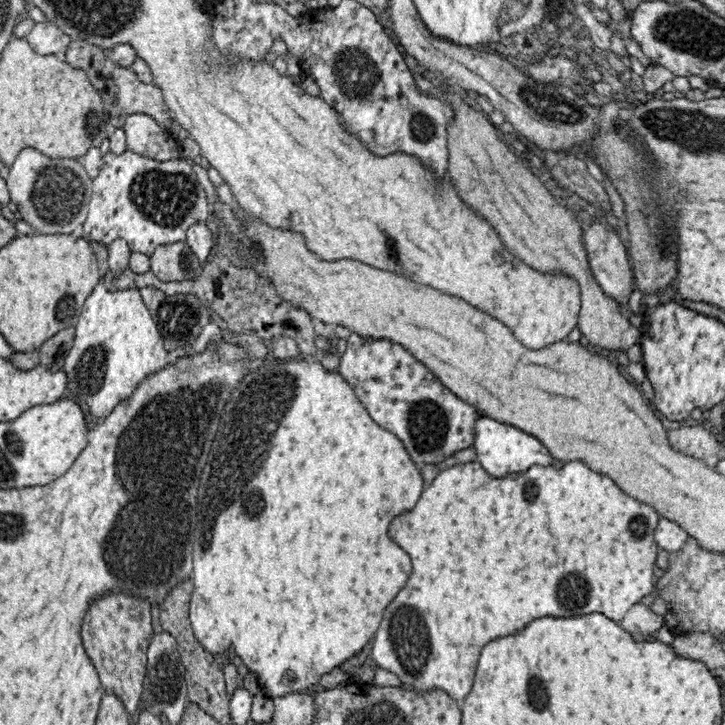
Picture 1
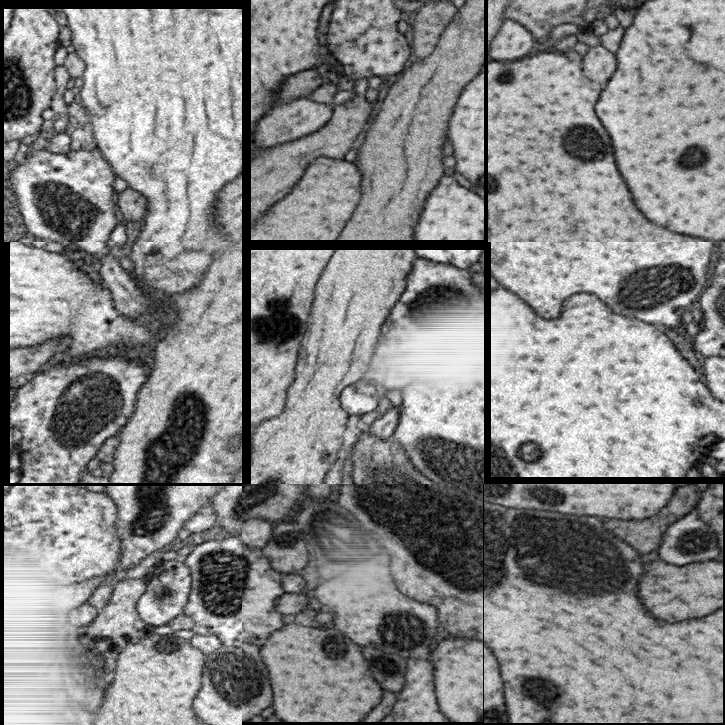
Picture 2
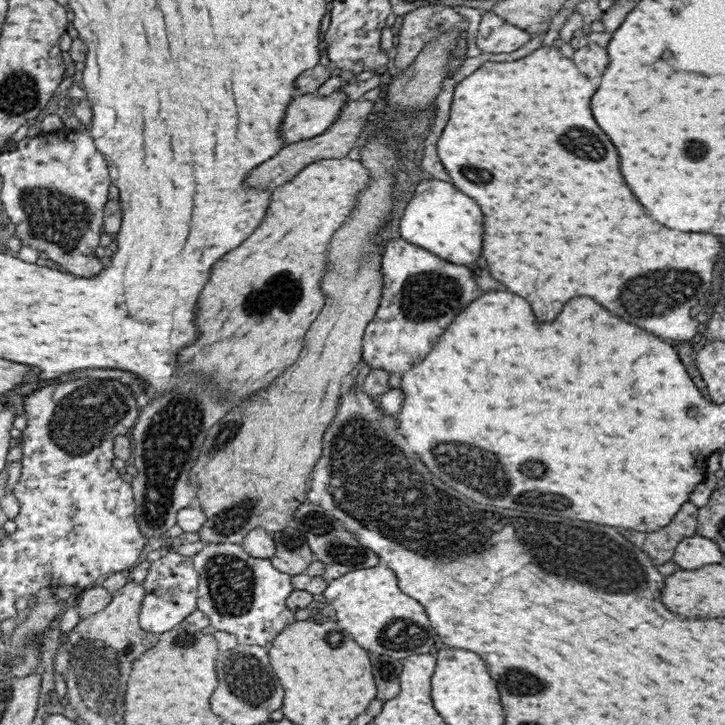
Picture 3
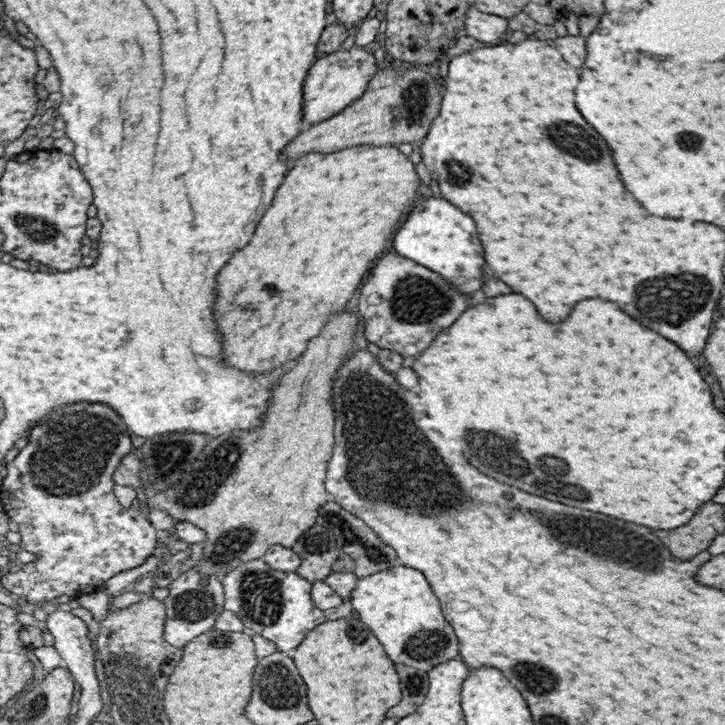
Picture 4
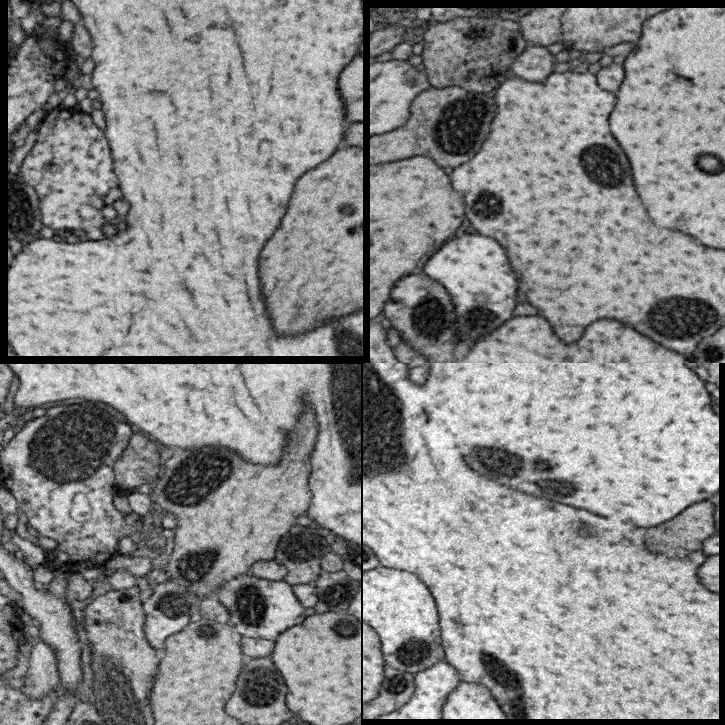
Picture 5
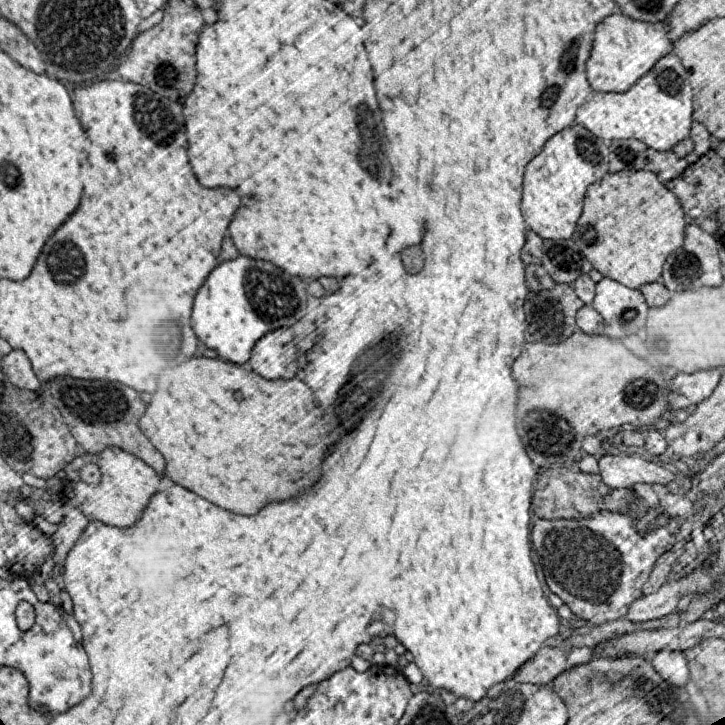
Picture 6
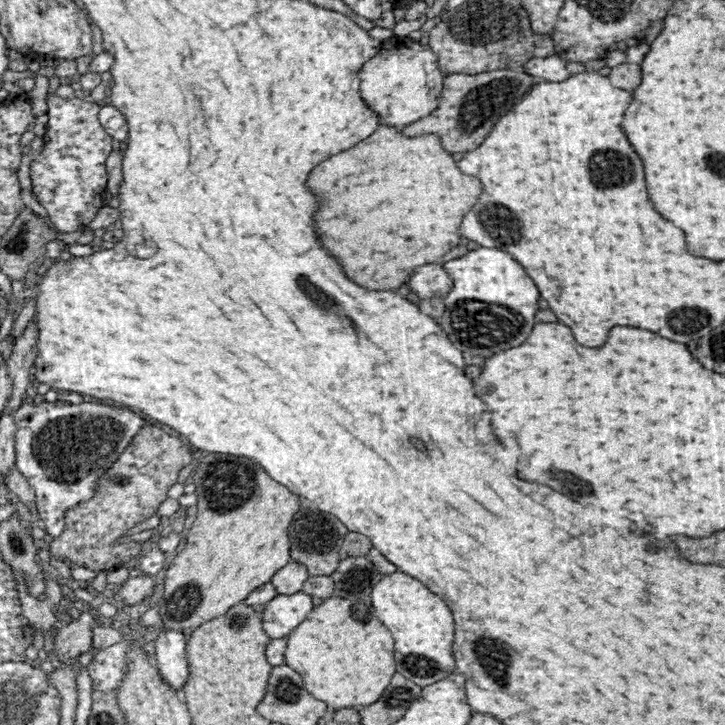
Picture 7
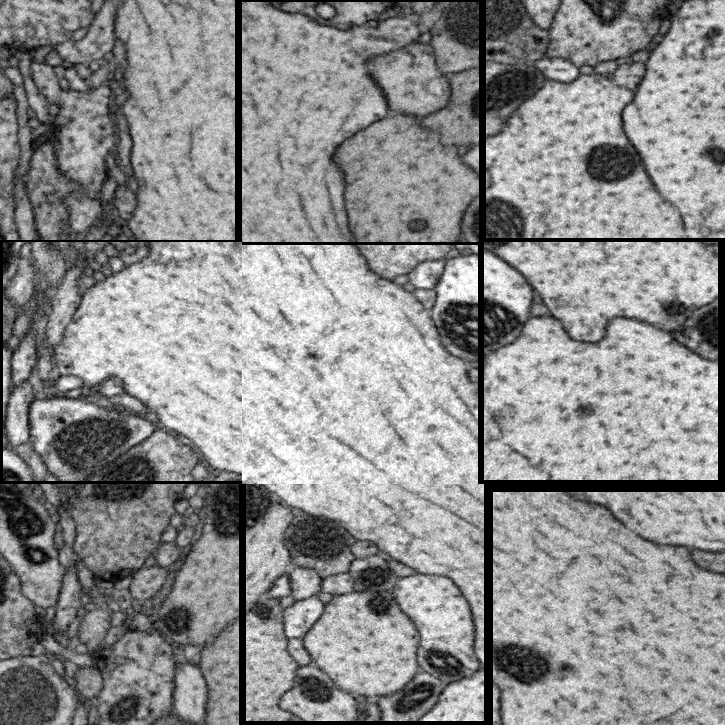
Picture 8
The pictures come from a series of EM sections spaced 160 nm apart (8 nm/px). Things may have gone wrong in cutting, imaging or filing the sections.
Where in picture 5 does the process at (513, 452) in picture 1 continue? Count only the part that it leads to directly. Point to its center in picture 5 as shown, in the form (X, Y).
(474, 269)

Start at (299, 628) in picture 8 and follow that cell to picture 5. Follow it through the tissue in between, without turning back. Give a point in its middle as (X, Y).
(259, 608)

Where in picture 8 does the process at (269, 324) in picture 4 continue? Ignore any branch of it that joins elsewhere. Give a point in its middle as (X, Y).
(405, 193)

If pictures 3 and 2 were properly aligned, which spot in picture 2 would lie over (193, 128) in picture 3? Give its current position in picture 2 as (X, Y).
(198, 131)

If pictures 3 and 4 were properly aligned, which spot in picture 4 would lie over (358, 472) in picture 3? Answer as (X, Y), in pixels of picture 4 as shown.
(374, 459)

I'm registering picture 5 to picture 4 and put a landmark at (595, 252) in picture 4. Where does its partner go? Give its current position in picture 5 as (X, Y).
(604, 271)

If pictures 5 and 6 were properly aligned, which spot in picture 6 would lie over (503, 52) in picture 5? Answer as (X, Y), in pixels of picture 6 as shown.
(21, 412)

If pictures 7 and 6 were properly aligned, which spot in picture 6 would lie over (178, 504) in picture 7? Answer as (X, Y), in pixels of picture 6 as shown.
(586, 444)

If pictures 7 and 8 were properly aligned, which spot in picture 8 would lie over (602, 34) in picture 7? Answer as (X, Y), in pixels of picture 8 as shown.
(601, 29)

